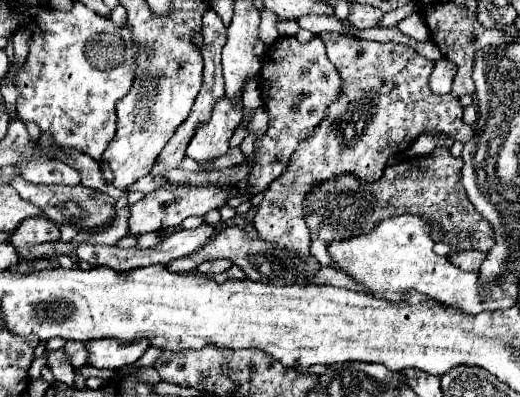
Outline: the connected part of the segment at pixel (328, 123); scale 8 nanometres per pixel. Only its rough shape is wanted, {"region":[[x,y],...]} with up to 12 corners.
{"region":[[321,34],[341,94],[267,188],[261,240],[310,256],[301,202],[417,136],[467,142],[413,48]]}

